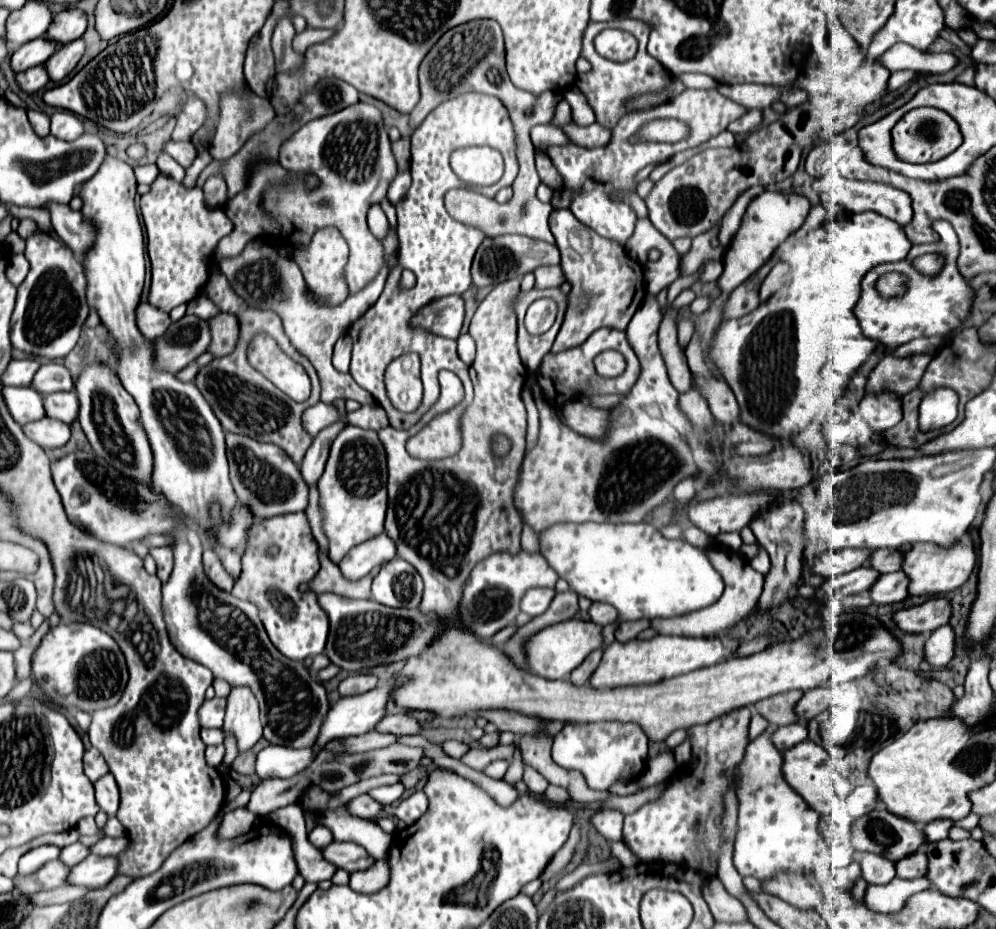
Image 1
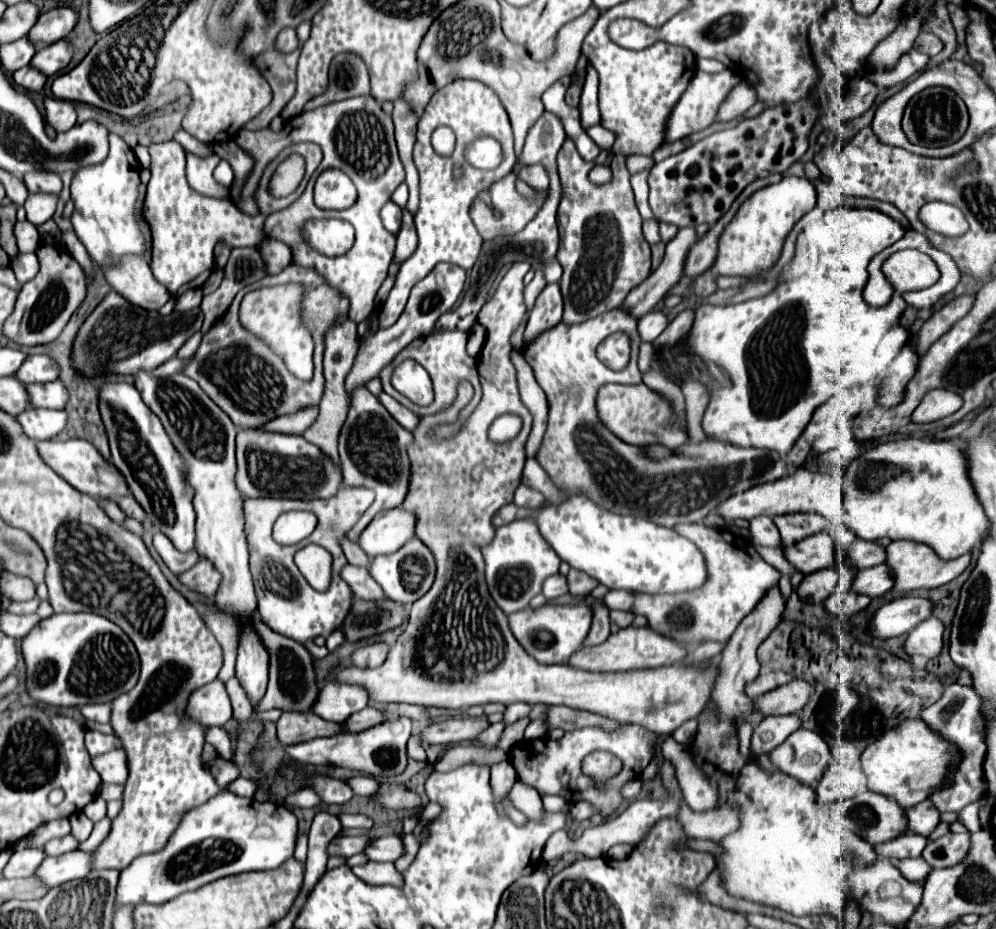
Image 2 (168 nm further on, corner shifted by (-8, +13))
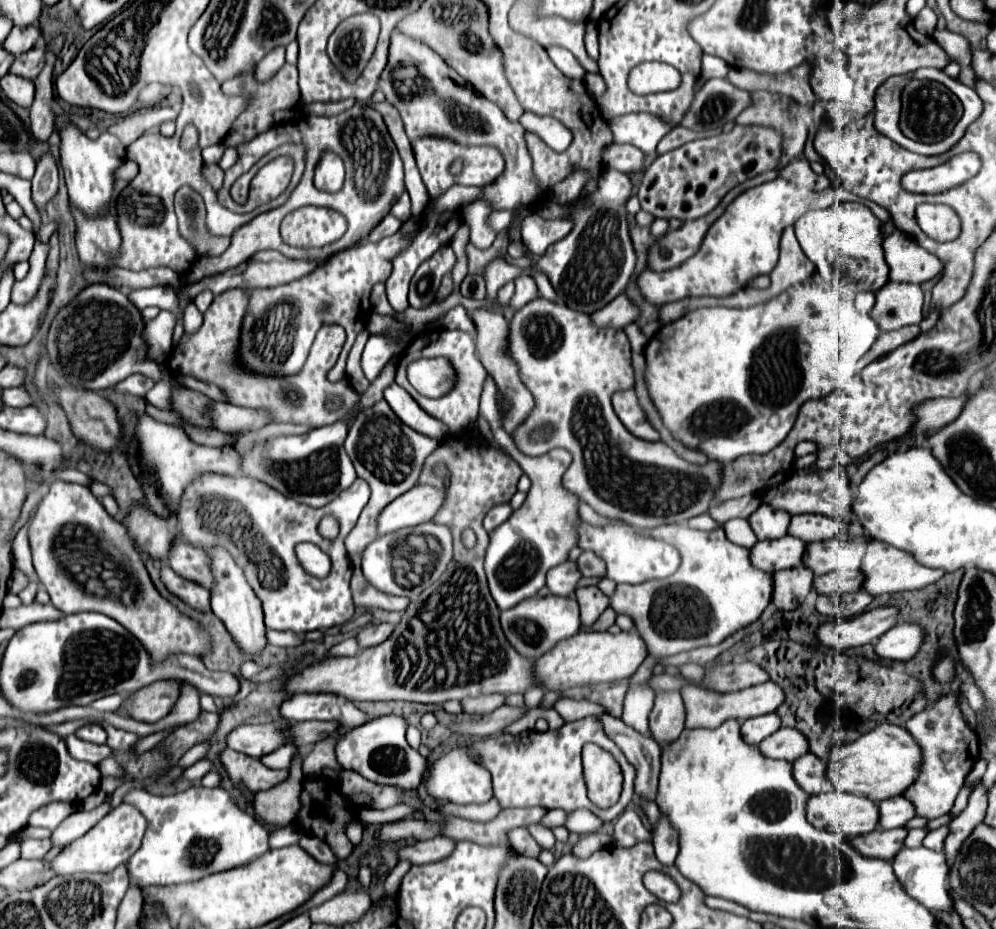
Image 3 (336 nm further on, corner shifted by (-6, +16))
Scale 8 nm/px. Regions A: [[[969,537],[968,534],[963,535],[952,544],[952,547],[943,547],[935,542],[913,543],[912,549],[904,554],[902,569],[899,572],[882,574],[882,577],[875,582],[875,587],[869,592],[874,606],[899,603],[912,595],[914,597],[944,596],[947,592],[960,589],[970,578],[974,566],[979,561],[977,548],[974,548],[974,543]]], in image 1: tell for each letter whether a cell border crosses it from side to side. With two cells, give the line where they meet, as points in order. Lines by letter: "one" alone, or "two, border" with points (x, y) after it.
A: two, border (902, 569), (908, 579), (907, 591), (911, 595)

